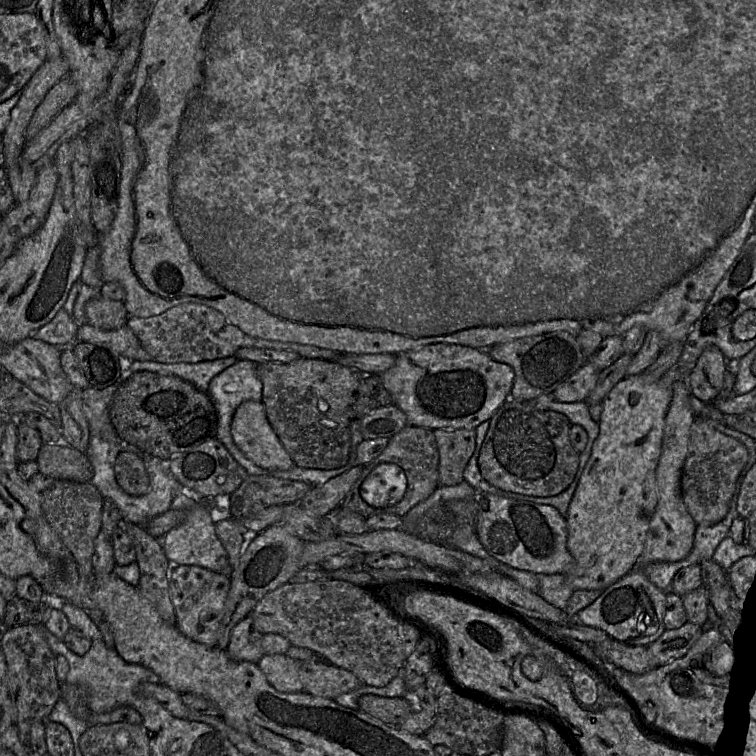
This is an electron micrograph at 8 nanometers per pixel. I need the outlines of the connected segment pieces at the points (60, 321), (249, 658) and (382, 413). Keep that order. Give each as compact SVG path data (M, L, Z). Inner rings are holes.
M60 309L49 323L33 332L30 337L58 346L61 350L66 348L73 350L73 345L78 342L78 328L79 326L65 309Z
M247 615L233 627L225 651L235 661L257 664L265 654L262 648L262 637L251 615Z
M394 404L378 408L360 418L364 440L390 439L407 425L405 413Z

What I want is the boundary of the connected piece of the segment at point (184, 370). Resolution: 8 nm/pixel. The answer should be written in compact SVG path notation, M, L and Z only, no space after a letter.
M235 356L202 361L198 363L159 363L156 361L130 361L121 359L120 381L130 377L135 372L148 371L160 375L177 376L201 392L207 392L211 380L237 361Z

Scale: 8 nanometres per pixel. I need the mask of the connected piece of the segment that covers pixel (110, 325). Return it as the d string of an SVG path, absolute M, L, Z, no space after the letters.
M94 297L85 305L87 324L102 330L114 330L127 323L128 313L123 301Z

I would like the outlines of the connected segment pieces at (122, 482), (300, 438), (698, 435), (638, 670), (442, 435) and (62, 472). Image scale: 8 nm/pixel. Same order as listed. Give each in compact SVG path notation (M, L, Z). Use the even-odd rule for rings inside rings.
M121 450L117 454L114 474L118 485L129 495L142 496L149 490L150 478L145 463L129 450Z
M299 358L290 363L259 363L257 375L262 382L262 402L267 418L294 463L299 467L320 470L345 466L350 455L353 402L364 374L337 361Z
M695 417L695 419L691 425L691 428L690 428L688 452L687 452L687 456L686 456L686 460L685 460L685 463L683 466L682 476L681 476L681 493L682 493L683 502L685 504L685 507L686 507L689 515L692 517L694 522L699 526L712 526L716 523L719 523L720 521L722 521L725 518L725 516L727 515L727 513L729 511L731 499L736 491L737 480L748 460L748 451L747 451L747 448L745 447L745 445L743 443L741 443L739 440L737 440L733 437L726 436L726 435L722 434L721 432L717 431L710 425L710 422L716 422L716 421L712 420L712 419Z
M609 636L606 640L600 643L589 645L593 646L595 655L611 667L620 668L636 675L644 674L653 669L649 663L646 647L625 644Z
M475 429L433 430L439 450L439 486L463 481L464 470L475 450Z
M64 442L43 443L35 460L38 472L54 480L88 483L93 476L92 466L85 452Z

